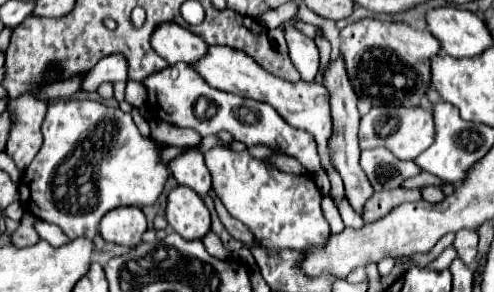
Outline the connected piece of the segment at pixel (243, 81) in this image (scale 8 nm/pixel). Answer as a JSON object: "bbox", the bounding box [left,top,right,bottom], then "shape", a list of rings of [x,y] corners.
{"bbox":[193,45,363,229],"shape":[[[221,45],[209,47],[207,55],[199,63],[195,63],[193,67],[195,67],[195,71],[201,73],[201,77],[211,87],[215,87],[219,91],[241,95],[241,97],[249,97],[249,99],[255,99],[255,101],[261,101],[261,103],[269,103],[291,127],[311,133],[315,137],[317,145],[319,145],[321,167],[325,169],[325,173],[331,181],[331,199],[337,205],[343,223],[347,227],[353,227],[353,229],[363,227],[361,215],[355,215],[355,209],[347,203],[343,181],[341,181],[341,177],[339,177],[339,173],[337,173],[337,169],[331,161],[331,155],[329,155],[329,139],[333,135],[333,119],[331,119],[331,105],[329,105],[331,95],[329,95],[325,85],[321,85],[317,81],[311,81],[311,83],[307,83],[307,81],[297,81],[297,83],[285,81],[281,77],[275,77],[275,75],[267,73],[261,65],[257,65],[255,59],[247,57],[243,51],[237,51],[237,49],[231,49],[231,47],[221,47]]]}

